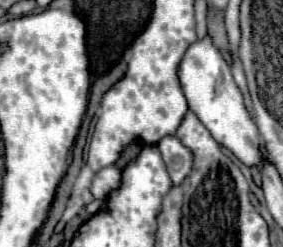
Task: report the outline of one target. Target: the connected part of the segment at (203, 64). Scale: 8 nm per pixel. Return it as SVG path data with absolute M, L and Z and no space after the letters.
M210 34L188 46L178 68L178 78L182 92L188 100L188 108L200 118L200 122L208 128L214 140L226 146L246 166L260 166L262 156L258 150L260 148L258 128L250 112L246 112L246 106L242 104L242 94L238 92L238 86L234 84L234 78L230 74L230 66Z

